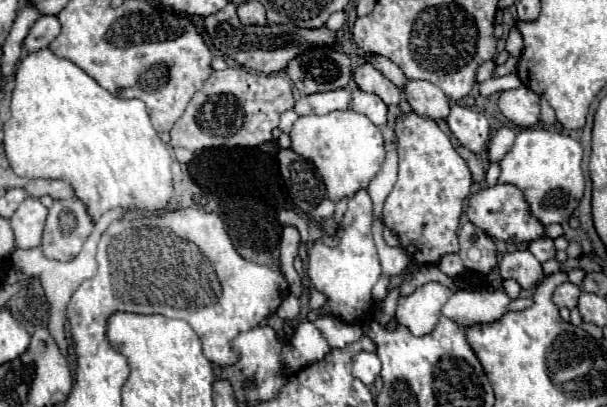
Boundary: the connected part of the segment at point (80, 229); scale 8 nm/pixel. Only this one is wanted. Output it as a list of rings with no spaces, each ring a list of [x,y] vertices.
[[[79,198],[55,200],[43,230],[41,252],[51,260],[71,260],[81,252],[91,232],[93,220]]]

